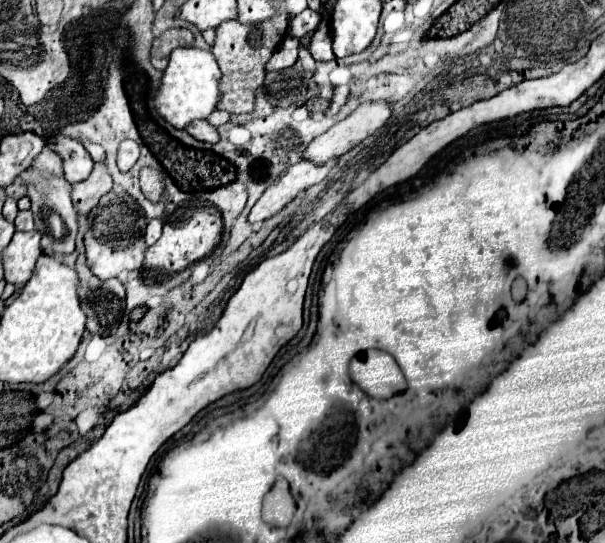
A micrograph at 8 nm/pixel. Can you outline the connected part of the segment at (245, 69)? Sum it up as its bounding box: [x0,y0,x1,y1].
[212,16,286,114]

